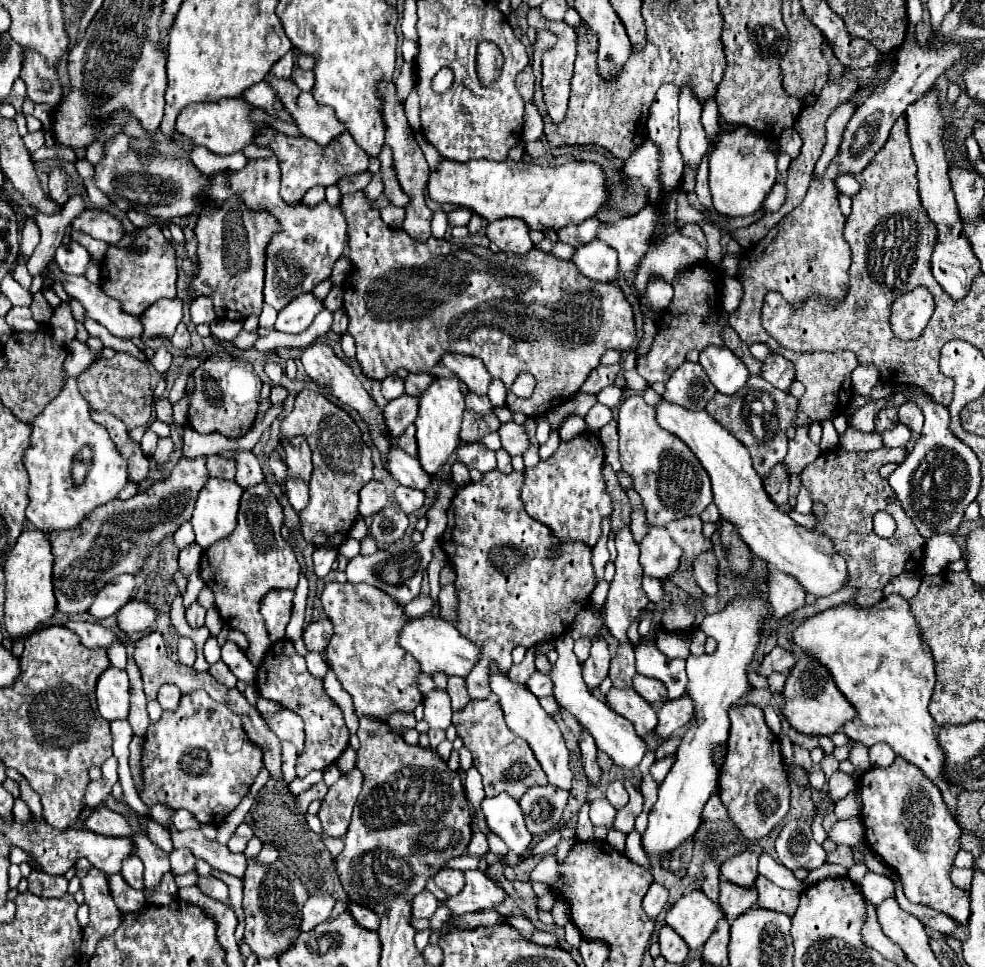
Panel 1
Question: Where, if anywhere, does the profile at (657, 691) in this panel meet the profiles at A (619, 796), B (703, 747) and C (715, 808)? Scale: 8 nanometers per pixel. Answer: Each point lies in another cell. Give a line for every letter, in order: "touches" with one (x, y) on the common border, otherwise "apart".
A: apart
B: apart
C: apart

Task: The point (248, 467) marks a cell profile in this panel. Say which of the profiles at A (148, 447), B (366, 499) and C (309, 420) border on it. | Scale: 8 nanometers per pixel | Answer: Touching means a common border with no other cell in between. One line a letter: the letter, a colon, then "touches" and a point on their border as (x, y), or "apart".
A: apart
B: apart
C: apart

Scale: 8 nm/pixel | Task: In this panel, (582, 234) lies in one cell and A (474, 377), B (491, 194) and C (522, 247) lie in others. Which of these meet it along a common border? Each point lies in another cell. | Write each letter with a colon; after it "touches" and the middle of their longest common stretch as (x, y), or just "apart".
A: apart
B: touches (576, 223)
C: apart

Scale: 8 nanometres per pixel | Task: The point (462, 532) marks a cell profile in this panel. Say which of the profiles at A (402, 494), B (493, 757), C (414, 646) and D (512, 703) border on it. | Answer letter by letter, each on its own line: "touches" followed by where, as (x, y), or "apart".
A: apart
B: touches (480, 699)
C: touches (472, 643)
D: touches (490, 674)

